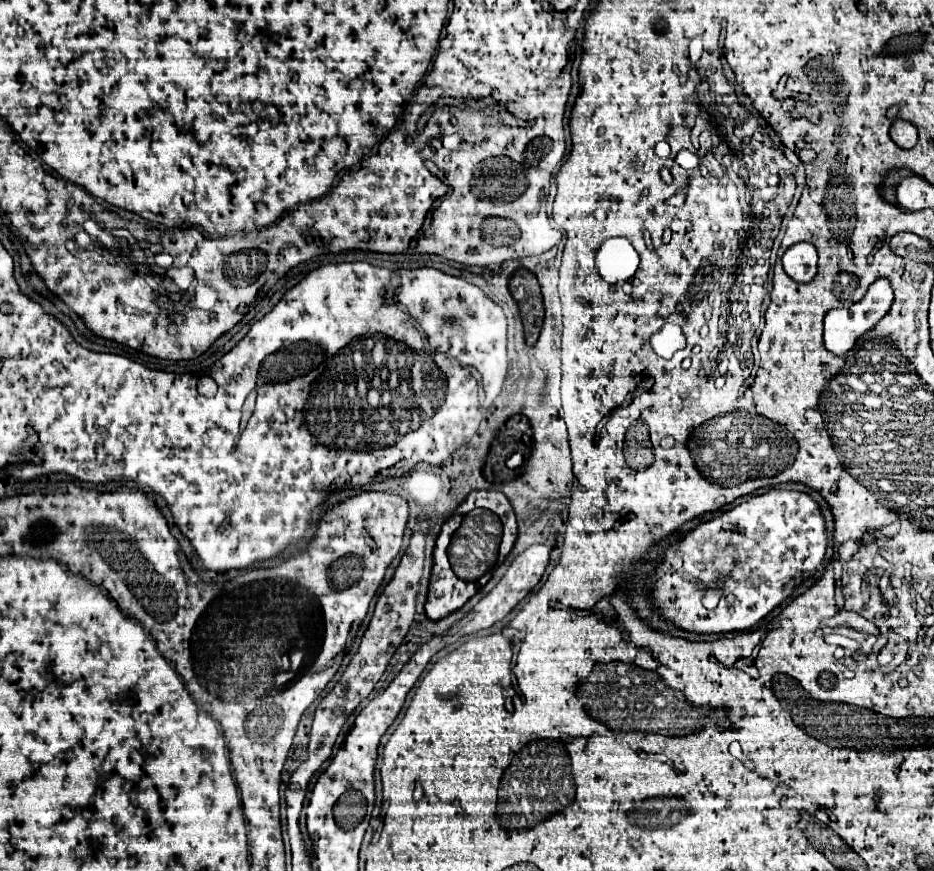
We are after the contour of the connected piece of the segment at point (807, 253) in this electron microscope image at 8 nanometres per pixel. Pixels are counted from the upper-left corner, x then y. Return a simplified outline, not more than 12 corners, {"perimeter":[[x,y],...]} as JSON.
{"perimeter":[[795,243],[783,255],[785,273],[808,283],[817,275],[817,249]]}

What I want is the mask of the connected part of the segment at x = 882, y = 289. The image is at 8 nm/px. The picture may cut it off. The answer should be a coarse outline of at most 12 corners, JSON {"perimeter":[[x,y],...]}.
{"perimeter":[[879,277],[849,308],[823,323],[827,351],[847,355],[893,305],[893,287]]}

